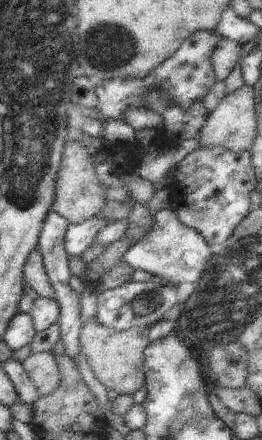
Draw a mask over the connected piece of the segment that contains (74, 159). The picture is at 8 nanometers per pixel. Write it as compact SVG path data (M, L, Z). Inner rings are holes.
M66 141L56 179L56 194L51 208L66 218L69 224L81 224L96 217L105 208L106 198L104 198L104 188L100 186L100 180L96 174L96 163L93 155L86 150L81 141Z

